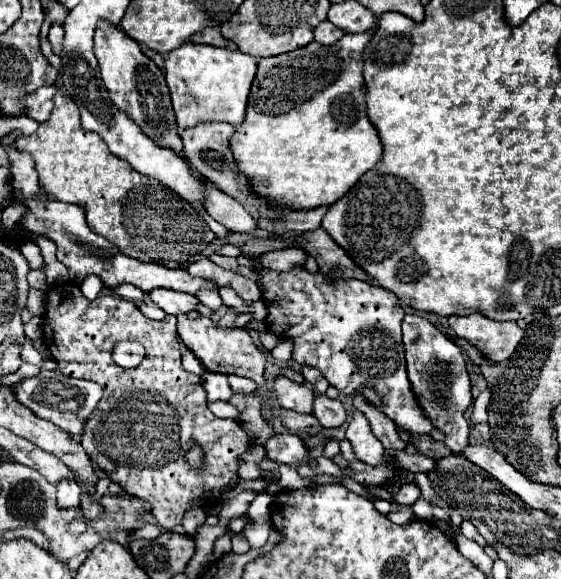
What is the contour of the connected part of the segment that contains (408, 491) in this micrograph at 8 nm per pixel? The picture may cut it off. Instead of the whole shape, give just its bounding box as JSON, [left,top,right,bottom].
[391,484,420,505]

